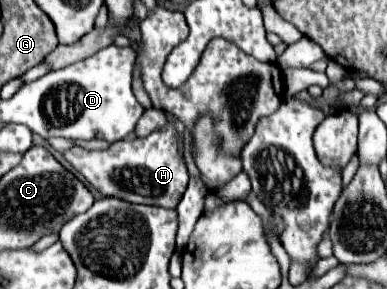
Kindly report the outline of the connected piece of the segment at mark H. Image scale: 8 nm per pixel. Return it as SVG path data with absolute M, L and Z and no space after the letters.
M168 125L162 131L154 131L144 139L136 137L136 139L124 139L112 143L106 151L88 151L82 147L74 147L66 151L64 157L102 195L120 197L130 203L176 209L188 185L188 171L182 161L182 149L178 145L172 125Z

